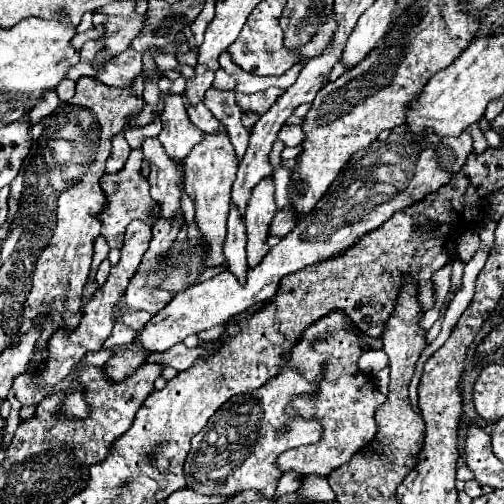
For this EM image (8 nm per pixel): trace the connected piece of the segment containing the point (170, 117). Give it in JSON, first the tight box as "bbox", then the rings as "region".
{"bbox":[157,95,203,161],"region":[[[169,95],[165,99],[165,111],[161,115],[161,121],[163,131],[157,139],[161,141],[163,149],[173,161],[183,161],[189,155],[189,151],[199,141],[203,141],[203,131],[189,121],[181,95]]]}

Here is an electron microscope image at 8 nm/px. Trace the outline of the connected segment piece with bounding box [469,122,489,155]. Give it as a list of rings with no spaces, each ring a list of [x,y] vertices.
[[[479,122],[471,125],[469,131],[473,137],[473,153],[475,153],[475,155],[485,153],[485,151],[489,149],[489,145],[487,145],[487,141],[482,134],[482,131],[479,127]]]

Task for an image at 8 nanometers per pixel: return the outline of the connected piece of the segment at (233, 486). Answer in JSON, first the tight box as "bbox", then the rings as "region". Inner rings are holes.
{"bbox":[185,369,321,497],"region":[[[285,369],[277,377],[273,377],[273,381],[267,381],[263,387],[251,393],[241,393],[241,395],[231,397],[209,419],[209,425],[205,425],[205,429],[201,429],[197,437],[193,437],[191,451],[185,463],[187,485],[193,491],[203,493],[203,495],[229,495],[241,489],[261,489],[265,497],[273,497],[277,491],[277,481],[283,475],[281,469],[277,467],[277,457],[283,451],[289,451],[301,445],[309,445],[309,443],[317,443],[321,439],[321,423],[317,419],[303,419],[301,415],[289,417],[285,413],[285,407],[289,405],[291,399],[295,399],[297,395],[315,395],[317,387],[319,385],[315,381],[307,381],[299,373],[299,369]]]}

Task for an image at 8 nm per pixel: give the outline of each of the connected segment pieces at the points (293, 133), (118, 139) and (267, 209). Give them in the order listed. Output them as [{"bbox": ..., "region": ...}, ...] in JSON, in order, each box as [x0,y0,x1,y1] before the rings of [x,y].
[{"bbox":[279,125,303,147],"region":[[[285,125],[281,131],[279,131],[279,139],[287,145],[287,147],[293,147],[293,145],[301,145],[303,143],[303,129],[301,125]]]},{"bbox":[105,133,131,173],"region":[[[117,133],[111,141],[111,155],[107,159],[107,167],[105,167],[105,173],[119,173],[127,161],[131,153],[131,147],[129,143],[125,141],[123,133]]]},{"bbox":[245,179,277,267],"region":[[[271,179],[261,181],[253,189],[253,197],[249,199],[249,211],[245,211],[245,227],[247,227],[247,261],[249,267],[261,263],[267,255],[267,237],[269,225],[277,213],[275,199],[273,199],[275,183]]]}]

